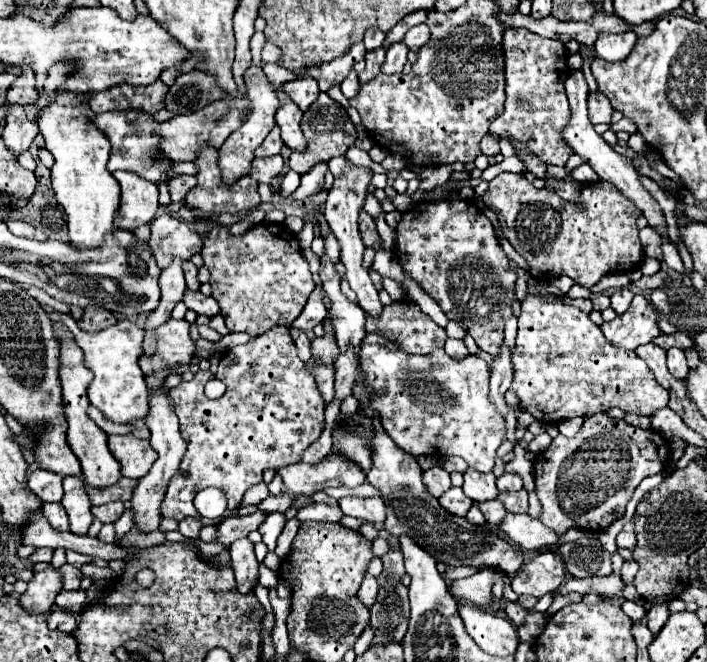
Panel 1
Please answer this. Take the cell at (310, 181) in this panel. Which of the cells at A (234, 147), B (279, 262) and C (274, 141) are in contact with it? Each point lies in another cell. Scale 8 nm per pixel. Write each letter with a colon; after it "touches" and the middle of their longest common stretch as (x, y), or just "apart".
A: apart
B: apart
C: apart

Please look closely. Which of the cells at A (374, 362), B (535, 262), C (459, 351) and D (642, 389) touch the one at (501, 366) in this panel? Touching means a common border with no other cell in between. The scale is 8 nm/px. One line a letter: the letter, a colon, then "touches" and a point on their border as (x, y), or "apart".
A: touches (489, 394)
B: apart
C: apart
D: touches (512, 371)

